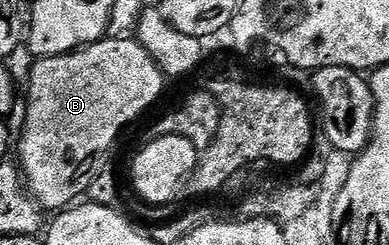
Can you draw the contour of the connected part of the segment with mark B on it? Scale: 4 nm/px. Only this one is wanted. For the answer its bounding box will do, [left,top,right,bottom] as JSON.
[17,35,165,211]

